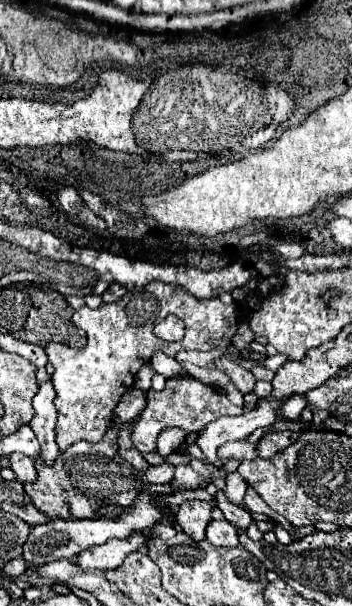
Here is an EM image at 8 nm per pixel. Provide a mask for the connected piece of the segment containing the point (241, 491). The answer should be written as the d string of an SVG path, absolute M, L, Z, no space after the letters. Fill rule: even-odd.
M232 472L225 477L226 481L226 497L234 504L242 504L244 496L246 496L246 480L242 480L242 476L238 472Z

